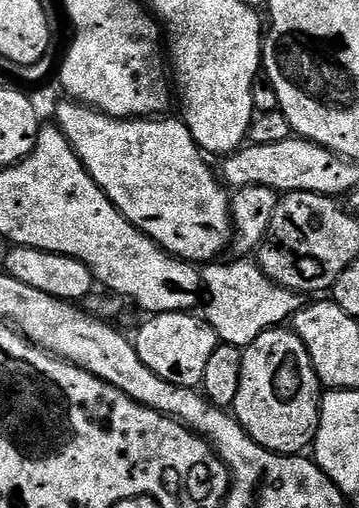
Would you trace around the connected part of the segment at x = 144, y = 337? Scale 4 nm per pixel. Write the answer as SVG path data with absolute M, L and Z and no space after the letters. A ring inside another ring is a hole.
M156 313L146 318L147 322L139 329L139 334L134 334L135 350L137 355L141 355L141 363L153 371L153 375L166 379L168 383L173 383L177 387L186 389L199 389L205 379L205 366L209 364L209 358L213 356L213 351L221 342L219 337L199 317L194 317L191 313Z

